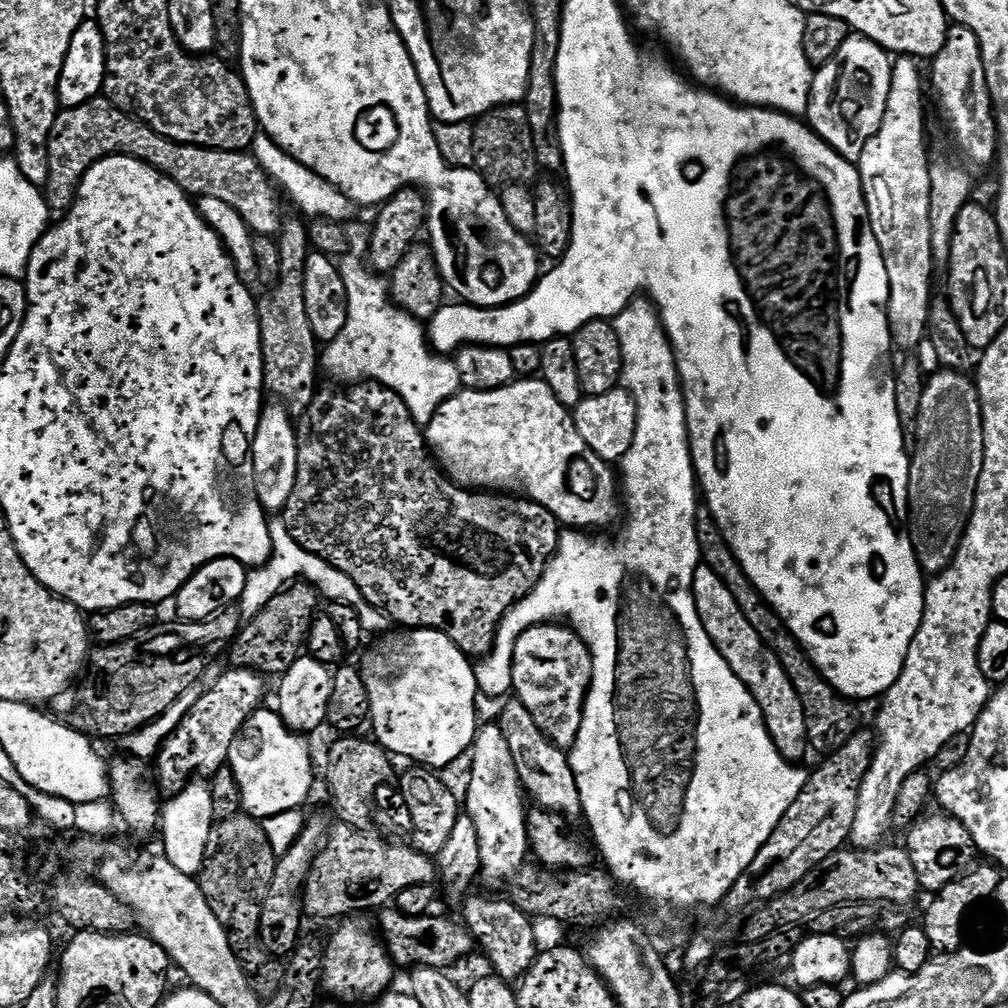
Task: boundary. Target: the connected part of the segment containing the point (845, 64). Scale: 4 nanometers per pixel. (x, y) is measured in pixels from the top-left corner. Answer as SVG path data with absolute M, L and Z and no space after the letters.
M853 33L841 44L830 61L819 67L813 75L811 100L808 103L806 117L809 127L847 161L859 163L866 142L878 132L878 128L882 124L886 104L889 102L892 65L893 61L889 53L885 52L879 44L861 36L860 33Z

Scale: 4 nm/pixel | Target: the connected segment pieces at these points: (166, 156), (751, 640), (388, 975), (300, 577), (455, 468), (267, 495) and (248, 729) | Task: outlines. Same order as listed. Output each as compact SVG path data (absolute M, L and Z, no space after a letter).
M107 98L87 100L82 106L64 108L56 113L54 130L50 130L48 139L48 161L50 162L50 174L43 186L44 200L48 203L49 213L66 214L76 201L76 191L80 188L82 178L100 160L107 156L133 156L150 166L157 168L162 174L166 174L182 190L193 197L201 198L209 196L226 202L241 215L249 228L256 236L279 237L282 216L276 213L276 192L273 181L270 179L264 167L256 161L255 155L248 152L223 152L217 148L203 148L193 144L179 144L162 134L158 134L149 124L144 124L130 112L123 112L118 106L114 106Z
M703 562L694 570L692 593L698 606L698 618L702 618L702 626L706 626L706 634L710 634L722 658L726 658L730 670L734 670L737 678L750 690L754 702L758 702L774 746L787 760L803 761L803 756L810 752L806 714L782 662L778 662L776 655L762 642L758 630L746 622L746 614L742 614L738 602L734 602L730 586L726 586L726 582L722 582L722 578L718 578L718 574Z
M345 919L339 925L341 928L332 937L327 937L324 949L321 970L323 991L328 991L334 999L344 1004L360 1004L363 1000L379 1001L393 987L392 979L398 975L383 939L377 933L375 936L360 920L363 919Z
M283 522L273 523L271 530L272 556L260 567L249 571L246 590L241 594L238 601L240 615L245 621L255 618L266 606L266 602L270 602L270 598L274 598L277 594L283 592L289 584L307 582L320 593L325 601L345 603L346 606L353 607L357 611L358 621L361 622L365 633L380 632L378 634L384 634L389 631L390 621L388 616L380 608L375 608L373 604L366 602L362 590L358 590L358 586L354 586L354 581L346 578L346 574L342 574L342 570L330 566L330 562L310 554L302 545L294 542L290 530Z
M517 378L511 384L501 388L491 388L490 390L469 388L457 392L446 402L442 402L442 406L438 406L434 418L426 425L426 439L436 463L440 465L444 475L462 488L491 490L496 494L519 494L521 497L533 500L536 504L541 504L546 510L550 510L550 514L554 514L561 525L572 530L608 530L604 528L610 527L619 516L621 519L622 496L618 491L618 480L613 469L586 444L585 439L575 428L573 413L564 408L562 402L558 402L558 398L554 398L554 390L550 390L550 386L546 386L546 382L542 378Z
M279 402L265 403L260 409L258 430L252 443L252 461L254 462L254 478L258 498L265 512L269 514L283 513L286 502L290 502L290 494L294 492L294 482L298 478L298 438L294 417Z
M261 707L242 726L234 746L230 746L227 767L240 787L240 804L258 821L286 810L303 809L312 792L312 752L303 735L284 724L278 711Z

